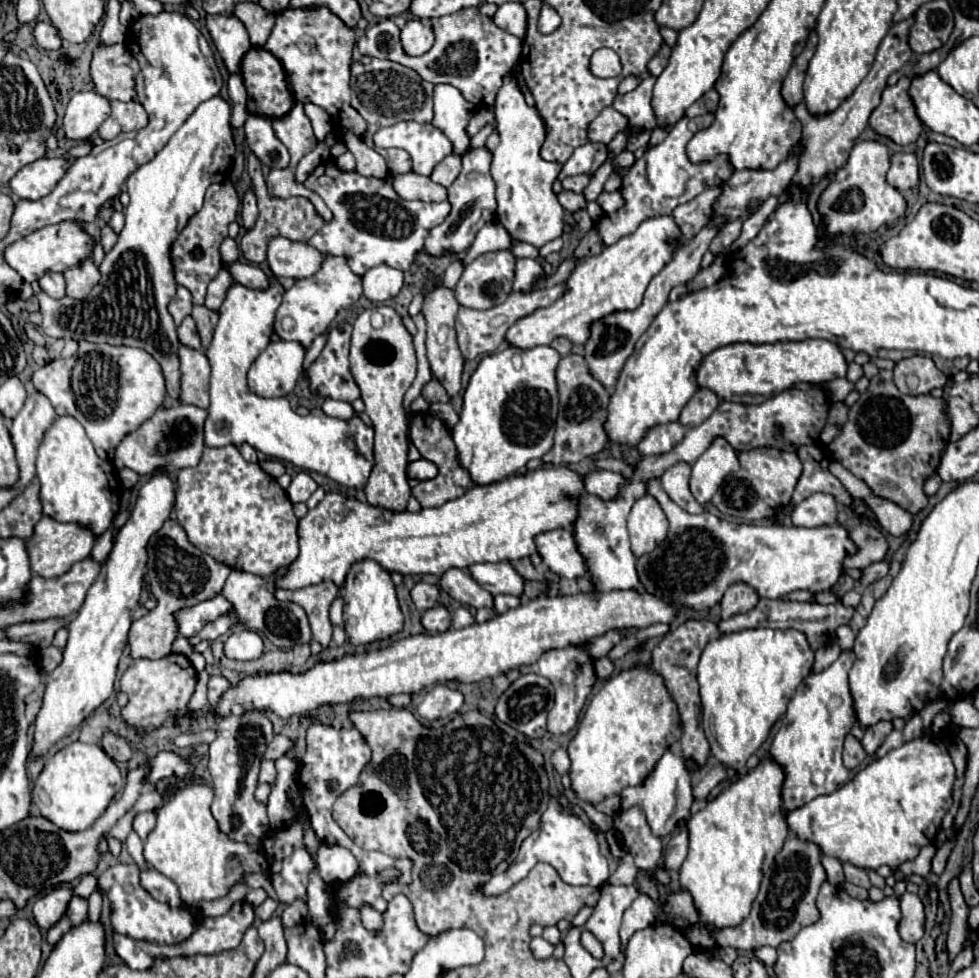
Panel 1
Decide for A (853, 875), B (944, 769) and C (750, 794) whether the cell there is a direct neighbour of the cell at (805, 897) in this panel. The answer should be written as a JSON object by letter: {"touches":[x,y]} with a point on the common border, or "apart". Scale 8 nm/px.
{"A":"apart","B":{"touches":[807,841]},"C":{"touches":[758,889]}}

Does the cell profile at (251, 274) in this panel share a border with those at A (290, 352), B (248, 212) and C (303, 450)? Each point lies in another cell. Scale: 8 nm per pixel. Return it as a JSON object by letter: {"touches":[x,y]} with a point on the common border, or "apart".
{"A":"apart","B":"apart","C":{"touches":[253,287]}}

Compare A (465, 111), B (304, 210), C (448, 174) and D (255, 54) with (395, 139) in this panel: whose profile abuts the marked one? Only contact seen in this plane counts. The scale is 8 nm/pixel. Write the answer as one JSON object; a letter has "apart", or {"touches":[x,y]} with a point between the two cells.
{"A":{"touches":[444,134]},"B":"apart","C":{"touches":[439,162]},"D":"apart"}

